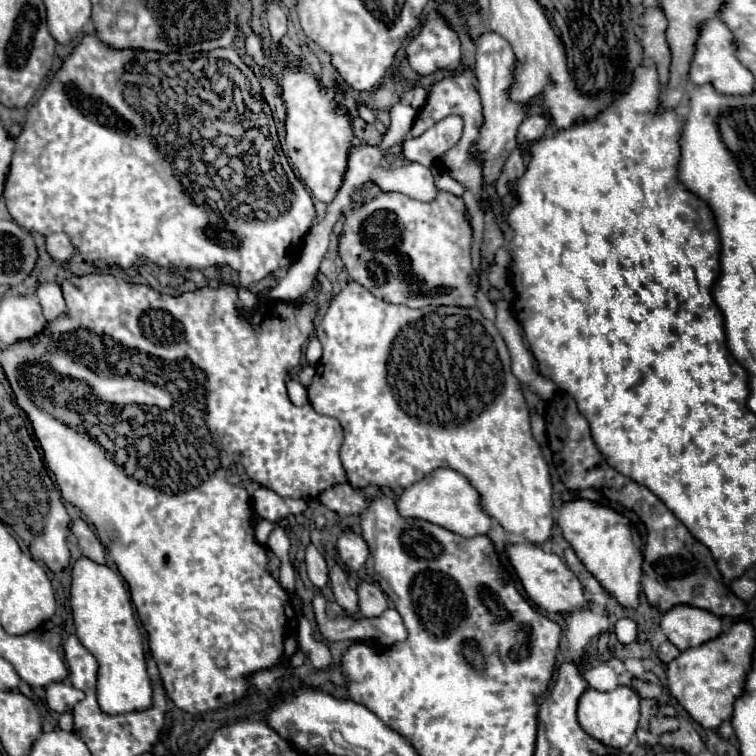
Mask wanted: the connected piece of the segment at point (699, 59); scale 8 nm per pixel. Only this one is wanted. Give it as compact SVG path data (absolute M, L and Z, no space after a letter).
M718 17L700 23L700 35L696 39L696 51L690 63L688 79L694 85L712 83L724 95L750 95L754 91L754 75L736 59L732 51L732 33Z

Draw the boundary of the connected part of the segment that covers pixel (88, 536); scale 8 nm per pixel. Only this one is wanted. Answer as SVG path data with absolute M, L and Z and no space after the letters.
M76 519L72 523L72 533L76 535L84 557L88 557L88 559L92 559L94 563L100 563L100 565L106 563L106 553L104 553L102 543L98 541L94 531L90 531L90 527L82 519Z

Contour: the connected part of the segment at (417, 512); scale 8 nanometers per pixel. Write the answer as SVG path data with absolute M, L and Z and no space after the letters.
M436 469L422 481L406 487L398 497L398 511L402 517L416 517L436 523L462 537L474 537L488 533L492 527L492 517L482 509L480 493L470 485L470 481L454 469Z

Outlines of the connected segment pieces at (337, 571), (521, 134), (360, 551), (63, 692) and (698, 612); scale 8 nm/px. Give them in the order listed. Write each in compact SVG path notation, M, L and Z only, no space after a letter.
M336 565L336 567L330 569L330 585L332 585L332 591L334 591L336 603L348 615L356 615L360 611L358 609L358 593L354 589L350 589L346 573L344 573L344 569L340 565Z
M534 115L534 117L526 117L522 121L522 125L518 127L518 135L516 135L516 143L518 145L532 145L536 141L540 141L544 137L544 131L548 127L548 117L546 115Z
M346 531L346 533L340 535L336 549L338 549L338 555L340 555L340 563L348 571L358 571L364 565L364 561L368 559L366 541L352 531Z
M50 683L46 687L46 703L56 713L72 711L72 707L82 701L82 691L72 687L70 683Z
M678 605L666 611L660 627L668 641L680 651L708 643L722 633L722 621L716 615L688 605Z

